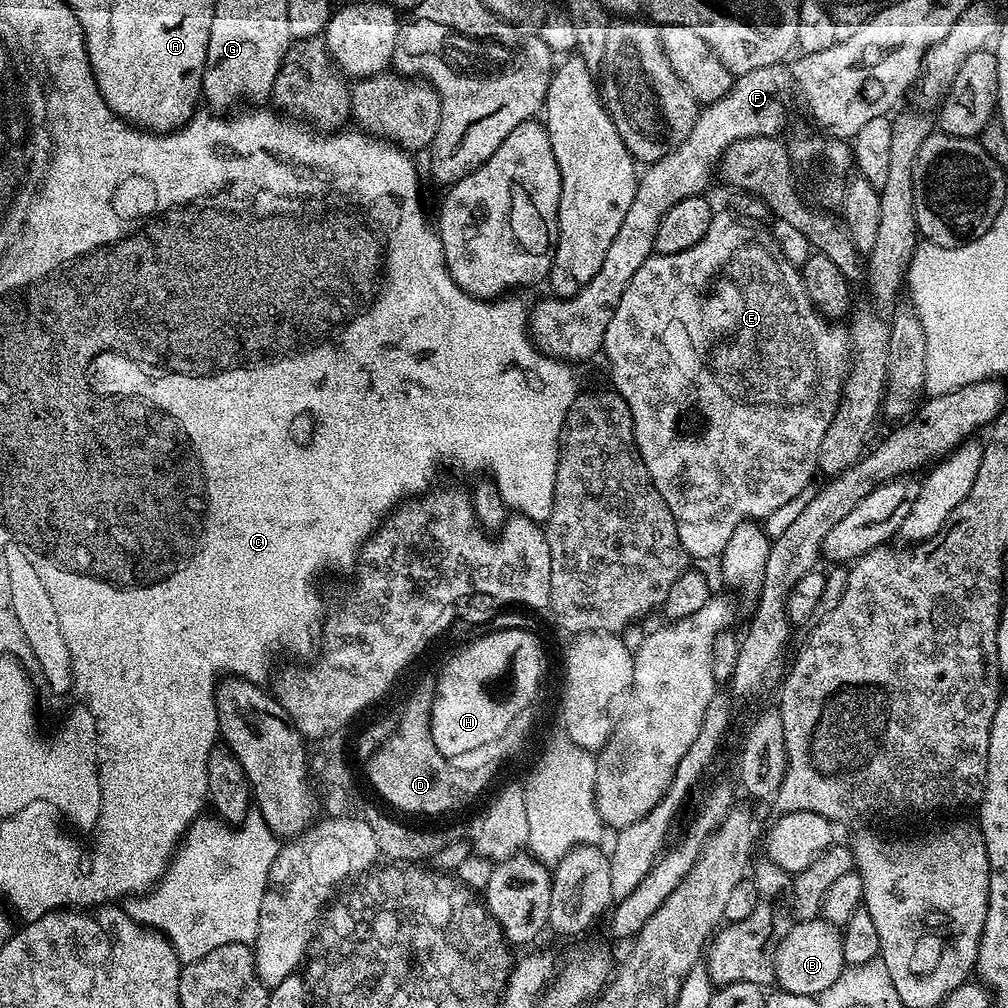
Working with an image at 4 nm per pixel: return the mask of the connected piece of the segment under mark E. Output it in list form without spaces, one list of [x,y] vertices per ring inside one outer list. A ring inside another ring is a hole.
[[[717,211],[713,215],[706,234],[688,250],[677,252],[656,252],[642,267],[638,274],[630,278],[630,286],[626,286],[626,294],[622,294],[622,302],[618,302],[618,310],[614,310],[614,318],[610,318],[610,326],[606,326],[603,355],[608,355],[612,363],[611,387],[630,406],[634,418],[634,434],[636,445],[640,451],[642,462],[654,482],[654,486],[670,506],[670,514],[674,514],[674,522],[678,526],[678,538],[693,561],[708,560],[719,557],[730,536],[740,523],[748,521],[767,521],[778,506],[786,506],[790,498],[798,498],[798,494],[809,491],[808,483],[812,475],[817,475],[820,463],[820,447],[830,422],[834,422],[834,414],[840,405],[840,395],[844,389],[844,378],[848,374],[850,363],[850,332],[840,322],[830,322],[816,308],[810,294],[806,292],[801,269],[791,264],[782,254],[778,242],[771,231],[759,223],[745,220],[735,211]],[[686,406],[704,406],[708,418],[708,430],[696,442],[690,438],[678,438],[674,432],[676,416],[680,408]]]

